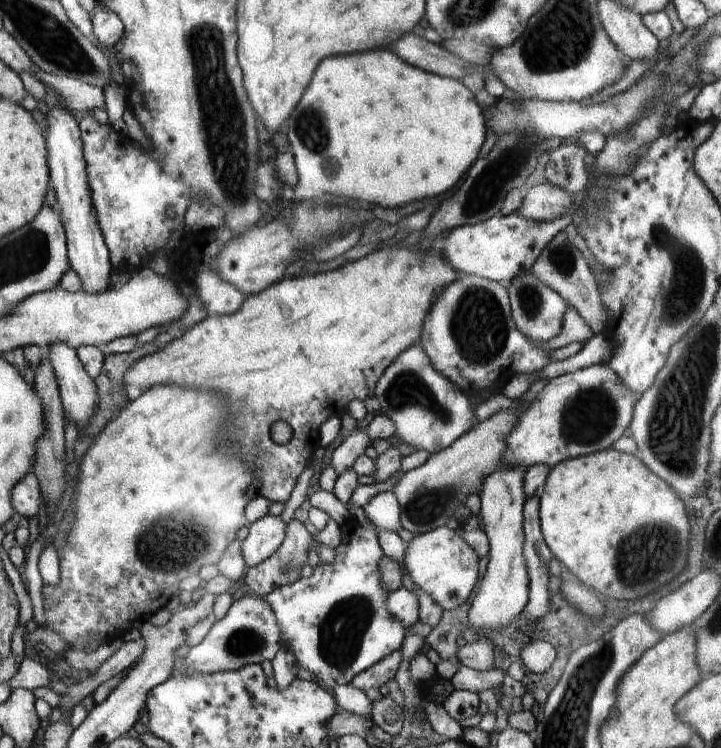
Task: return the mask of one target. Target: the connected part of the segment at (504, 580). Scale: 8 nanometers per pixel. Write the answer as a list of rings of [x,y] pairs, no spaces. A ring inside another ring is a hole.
[[[500,465],[484,481],[480,494],[480,514],[484,520],[484,530],[489,540],[490,558],[486,574],[478,585],[478,594],[474,596],[468,620],[474,628],[486,630],[488,634],[506,628],[518,614],[524,610],[529,599],[529,578],[526,560],[524,560],[523,508],[526,500],[524,494],[524,466]]]

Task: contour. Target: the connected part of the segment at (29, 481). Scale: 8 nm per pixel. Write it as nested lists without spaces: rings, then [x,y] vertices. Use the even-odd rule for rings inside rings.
[[[28,472],[20,482],[12,488],[12,506],[20,515],[29,519],[36,517],[40,510],[41,488],[36,475]]]

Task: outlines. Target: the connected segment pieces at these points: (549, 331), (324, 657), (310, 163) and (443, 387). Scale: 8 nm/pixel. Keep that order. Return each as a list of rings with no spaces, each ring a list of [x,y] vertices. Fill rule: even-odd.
[[[531,270],[512,278],[507,290],[514,322],[522,334],[534,342],[548,342],[560,334],[568,304],[552,288],[542,284]]]
[[[392,491],[380,492],[376,494],[364,510],[364,524],[360,524],[356,518],[346,518],[344,526],[341,526],[341,542],[334,549],[334,563],[320,564],[313,569],[309,578],[300,575],[296,582],[286,586],[277,586],[263,596],[263,599],[274,610],[278,628],[280,628],[281,646],[292,651],[299,668],[308,670],[314,680],[328,690],[334,689],[336,684],[348,684],[357,674],[372,668],[378,662],[384,660],[392,654],[401,650],[406,638],[402,622],[398,622],[386,608],[388,600],[388,590],[382,588],[380,580],[380,558],[384,556],[380,543],[378,542],[378,532],[385,527],[396,527],[400,525],[400,509],[396,496]]]
[[[391,48],[324,58],[287,120],[299,178],[296,198],[321,200],[329,194],[396,208],[448,192],[464,178],[484,144],[486,121],[474,95],[461,81],[406,64]]]
[[[418,345],[404,350],[378,380],[374,388],[380,413],[388,416],[395,426],[395,435],[412,448],[424,452],[440,452],[476,426],[476,404],[450,380],[438,374]]]

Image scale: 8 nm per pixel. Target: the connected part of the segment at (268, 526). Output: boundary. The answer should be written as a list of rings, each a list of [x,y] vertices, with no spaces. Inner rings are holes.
[[[264,515],[246,529],[242,556],[248,568],[270,558],[286,538],[286,524],[280,516]]]

